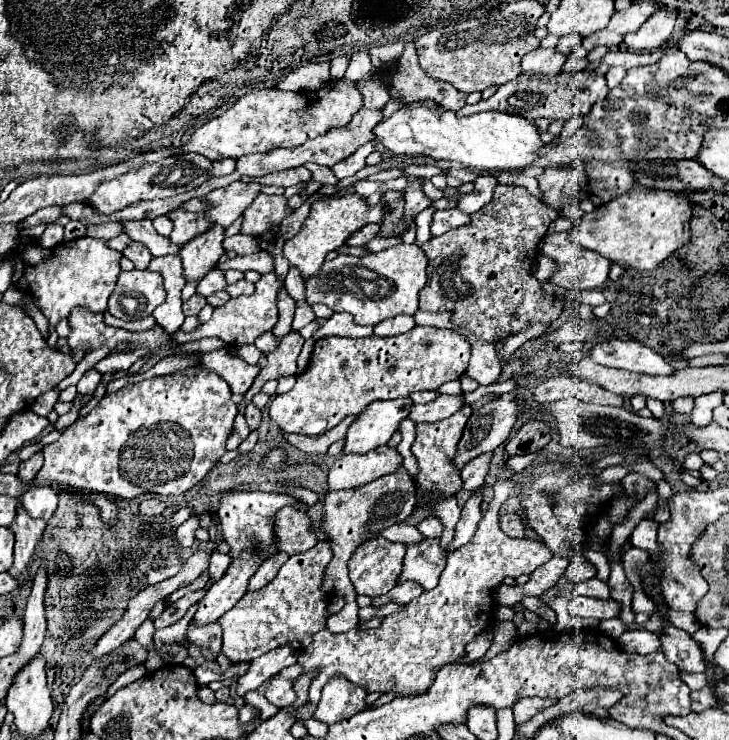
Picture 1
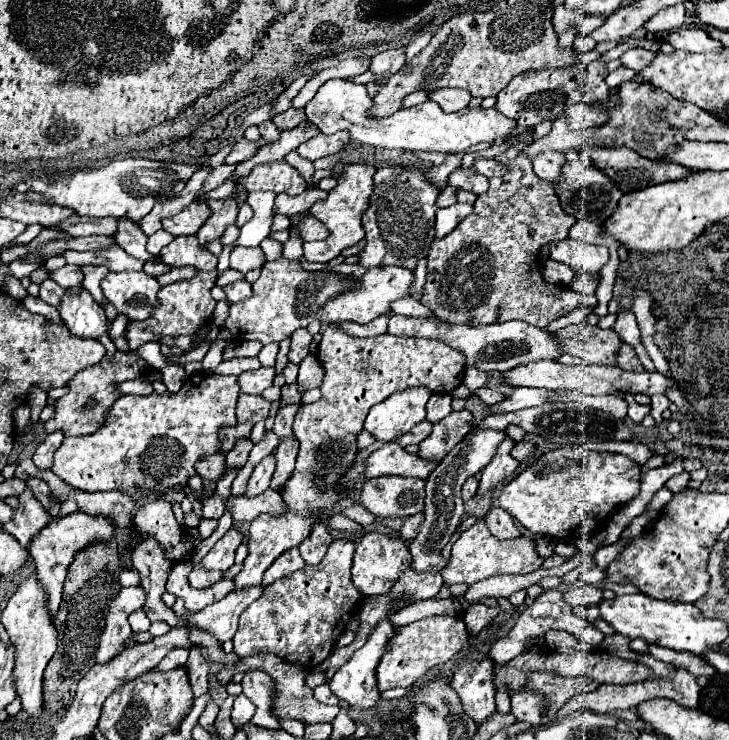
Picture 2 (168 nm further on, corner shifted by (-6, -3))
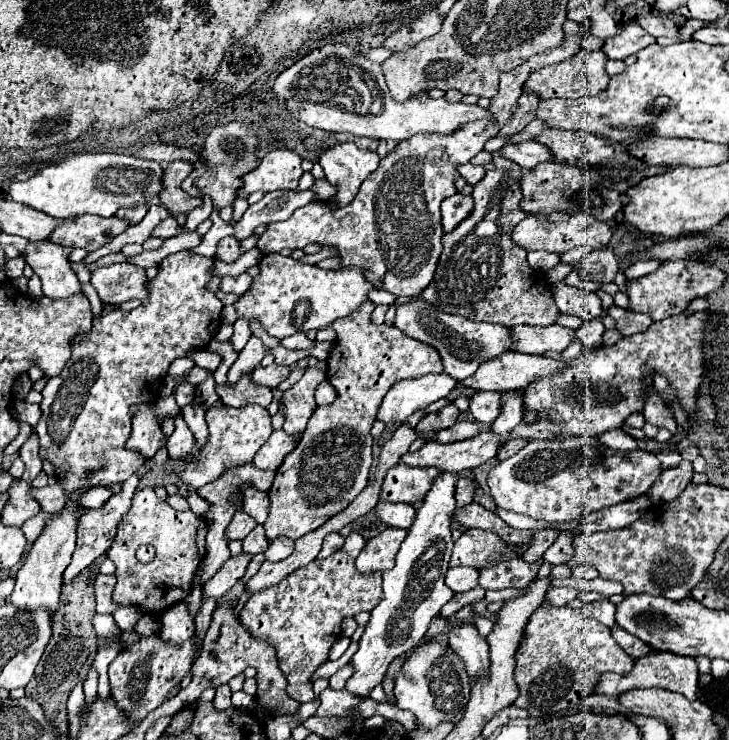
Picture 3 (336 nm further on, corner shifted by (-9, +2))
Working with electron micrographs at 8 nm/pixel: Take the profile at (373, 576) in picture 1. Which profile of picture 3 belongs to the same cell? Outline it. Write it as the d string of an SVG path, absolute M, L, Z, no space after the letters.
M387 527L373 539L369 539L363 547L363 551L357 557L357 571L359 573L377 573L377 571L389 571L393 567L393 559L399 551L401 539L405 539L407 531L397 527Z

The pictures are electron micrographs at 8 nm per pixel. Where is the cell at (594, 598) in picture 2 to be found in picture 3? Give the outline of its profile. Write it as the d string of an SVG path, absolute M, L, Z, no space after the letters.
M551 587L545 597L553 599L555 607L561 607L561 605L567 605L569 601L577 599L577 595L579 595L579 591L571 589L571 587Z

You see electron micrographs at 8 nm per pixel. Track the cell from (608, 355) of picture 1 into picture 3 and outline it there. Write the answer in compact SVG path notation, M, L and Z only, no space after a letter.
M519 325L513 327L513 335L517 335L517 351L545 355L547 351L563 353L569 343L577 341L577 329L563 327L563 325L549 325L549 327L533 327L533 325Z

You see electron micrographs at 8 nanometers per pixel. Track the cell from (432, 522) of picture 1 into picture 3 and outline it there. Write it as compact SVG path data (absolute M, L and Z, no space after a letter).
M377 503L377 515L383 523L389 527L403 527L409 529L413 519L415 519L415 507L405 505L405 503Z

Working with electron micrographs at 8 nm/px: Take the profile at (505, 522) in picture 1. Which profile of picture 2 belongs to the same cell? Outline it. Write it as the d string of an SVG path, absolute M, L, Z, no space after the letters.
M492 508L492 510L488 510L488 512L482 516L482 520L486 522L490 534L492 534L494 538L498 538L498 540L522 536L522 532L520 532L520 530L516 528L516 524L514 524L514 518L512 518L508 512L504 512L502 508Z

